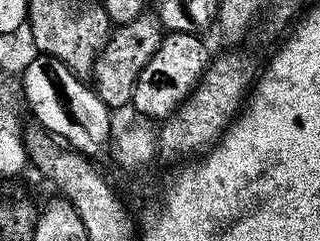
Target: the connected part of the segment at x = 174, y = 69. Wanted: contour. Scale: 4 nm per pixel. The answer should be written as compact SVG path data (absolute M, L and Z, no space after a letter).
M167 32L153 58L145 62L133 86L130 104L155 122L162 122L171 116L199 85L207 69L209 55L206 46L199 40L202 39L194 32Z

